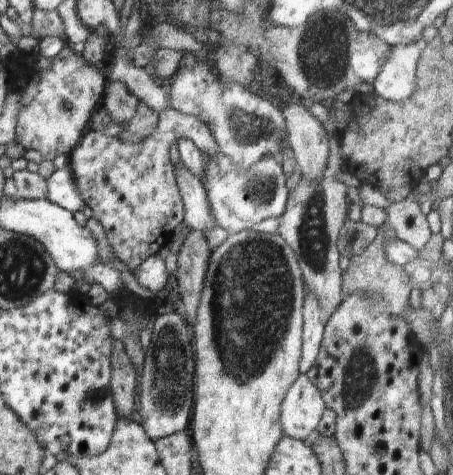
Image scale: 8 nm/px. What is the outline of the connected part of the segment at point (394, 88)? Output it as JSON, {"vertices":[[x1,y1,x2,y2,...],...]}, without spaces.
{"vertices":[[426,41,390,47,388,56,373,80,378,96,392,102,406,100,414,90,417,64]]}

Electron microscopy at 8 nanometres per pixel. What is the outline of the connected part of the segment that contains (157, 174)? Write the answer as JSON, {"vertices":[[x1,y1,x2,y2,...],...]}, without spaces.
{"vertices":[[168,106,159,112,155,131,144,140,137,143,122,142,118,136,107,136,87,130,68,156,71,173,82,200,90,206,92,217,96,218,105,230,112,252,124,262,129,271,134,272,144,260,156,255,159,247,164,246,165,242,170,243,182,226,184,207,168,152,170,145,178,142,182,136,182,124,202,124,202,121,199,117,183,115]]}

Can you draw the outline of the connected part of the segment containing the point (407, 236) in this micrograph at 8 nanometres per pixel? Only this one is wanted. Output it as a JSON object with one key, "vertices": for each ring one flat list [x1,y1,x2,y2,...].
{"vertices":[[406,198,392,203,386,210,387,223,395,230,396,238,421,251,433,235,420,211,420,205]]}

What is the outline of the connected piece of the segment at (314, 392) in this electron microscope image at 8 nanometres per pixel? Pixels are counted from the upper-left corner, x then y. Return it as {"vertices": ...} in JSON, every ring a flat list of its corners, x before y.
{"vertices":[[299,375,280,405,279,419,283,434,305,440,317,428,325,408,319,390,306,375]]}

